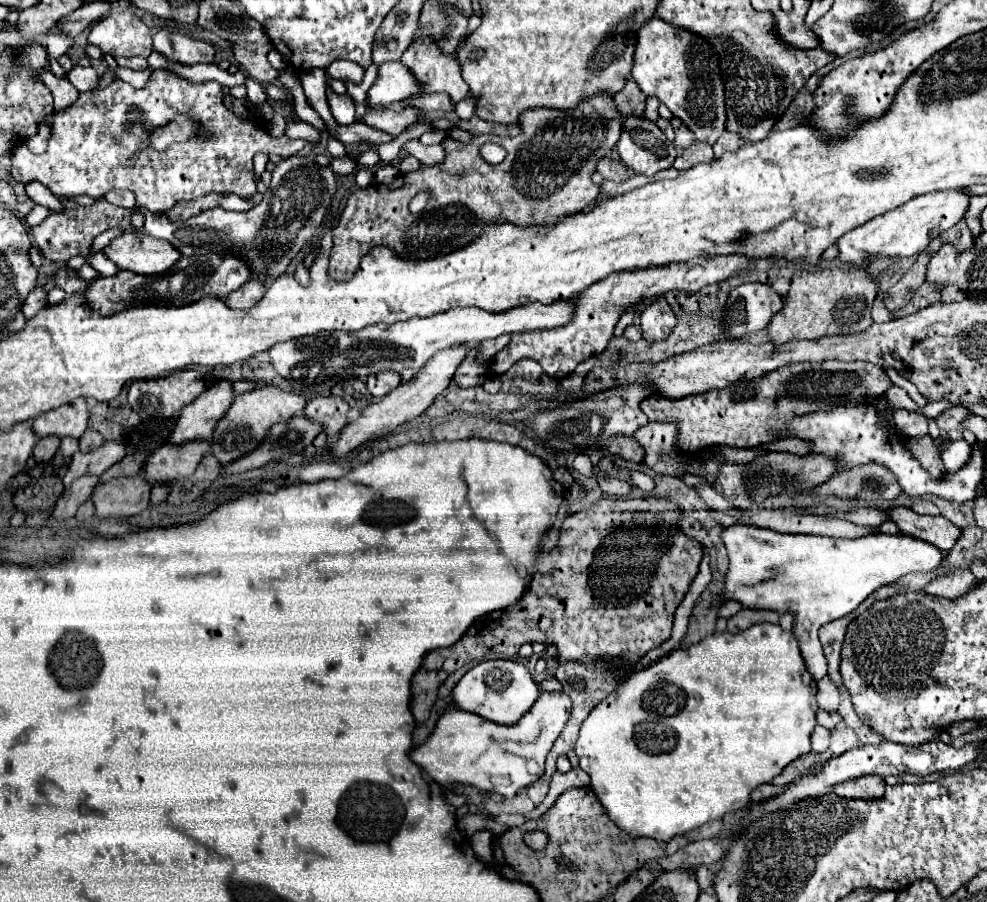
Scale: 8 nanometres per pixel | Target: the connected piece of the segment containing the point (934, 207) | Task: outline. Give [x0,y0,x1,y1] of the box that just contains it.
[836,188,970,266]

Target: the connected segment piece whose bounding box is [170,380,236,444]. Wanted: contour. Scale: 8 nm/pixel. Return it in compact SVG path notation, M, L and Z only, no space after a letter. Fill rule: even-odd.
M220 380L218 384L208 388L192 404L184 406L184 410L172 430L170 442L184 444L184 440L210 438L216 422L226 414L226 410L230 408L234 398L236 398L236 394L232 390L230 380Z

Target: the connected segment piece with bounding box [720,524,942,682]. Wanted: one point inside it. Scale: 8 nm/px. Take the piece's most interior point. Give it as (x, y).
(817, 579)

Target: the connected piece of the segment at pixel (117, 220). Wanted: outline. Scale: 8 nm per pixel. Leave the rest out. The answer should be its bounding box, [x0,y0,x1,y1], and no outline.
[32,200,130,262]

